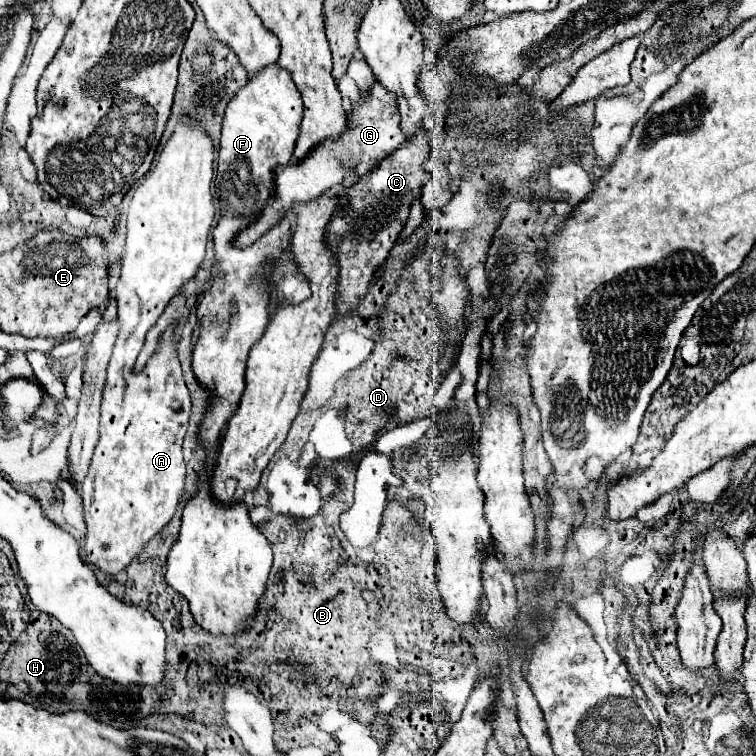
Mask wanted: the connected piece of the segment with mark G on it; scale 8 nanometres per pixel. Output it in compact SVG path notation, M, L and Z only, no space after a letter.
M376 83L372 91L360 99L358 107L354 107L354 113L348 121L348 131L336 143L324 143L324 147L320 147L320 151L316 151L316 155L312 155L312 159L308 159L304 167L296 167L294 163L290 163L288 167L280 167L280 171L276 171L278 193L274 195L272 203L268 203L260 219L236 237L236 247L246 247L260 239L260 235L272 229L272 225L276 225L284 213L290 213L294 201L316 199L320 191L328 191L328 187L340 187L344 179L344 169L356 169L358 161L370 163L372 159L382 159L384 153L396 151L396 147L404 143L406 139L404 131L400 129L400 113L396 111L396 99L392 99L392 95Z

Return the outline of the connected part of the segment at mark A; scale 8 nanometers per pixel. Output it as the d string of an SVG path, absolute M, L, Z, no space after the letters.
M184 117L174 135L170 137L170 141L166 143L166 147L160 151L158 159L156 159L156 167L142 179L140 187L136 187L134 191L134 197L132 197L132 203L130 203L130 209L128 209L128 233L126 233L126 253L122 257L122 277L118 281L118 287L116 287L116 301L118 301L118 323L120 323L120 331L118 331L118 337L116 337L116 345L114 345L114 351L112 351L112 359L108 363L108 379L106 379L106 387L104 387L104 395L102 395L102 419L100 419L100 441L96 445L96 451L94 451L94 457L92 457L92 463L90 463L90 469L88 469L88 475L84 477L82 485L80 485L80 493L82 493L82 499L84 499L84 519L86 519L86 527L88 527L88 535L86 535L86 543L82 547L84 551L84 561L86 563L92 563L96 565L98 569L102 569L104 573L110 573L112 577L120 571L120 569L126 569L128 563L132 561L132 557L172 519L176 507L178 507L178 499L184 491L184 475L186 475L186 469L184 469L184 461L182 461L182 441L184 441L184 435L186 435L186 429L188 429L188 417L190 417L190 393L186 389L186 383L184 383L184 377L182 377L182 371L180 371L180 361L178 361L178 351L176 351L176 343L174 343L174 327L170 325L162 337L160 337L160 347L156 351L156 355L150 357L150 361L144 365L144 369L140 373L134 371L134 363L136 363L136 357L144 345L144 339L146 339L146 333L150 331L150 327L158 321L158 317L164 313L164 309L168 307L168 303L172 301L172 297L180 295L182 293L182 287L194 279L196 271L200 269L202 265L202 259L204 259L204 253L206 253L206 243L208 243L208 233L214 225L214 203L212 203L212 193L210 193L210 187L212 187L212 177L214 177L214 151L212 151L212 141L208 139L208 135L196 125L192 127L190 121Z

